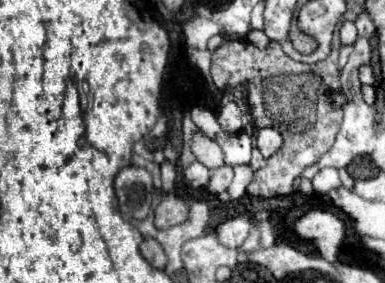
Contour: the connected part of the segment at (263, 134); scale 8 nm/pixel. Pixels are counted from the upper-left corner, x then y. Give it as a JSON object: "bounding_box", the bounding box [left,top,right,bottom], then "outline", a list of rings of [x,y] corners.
{"bounding_box":[257,128,283,158],"outline":[[[261,128],[257,130],[257,148],[265,158],[273,156],[283,146],[283,136],[277,128]]]}

